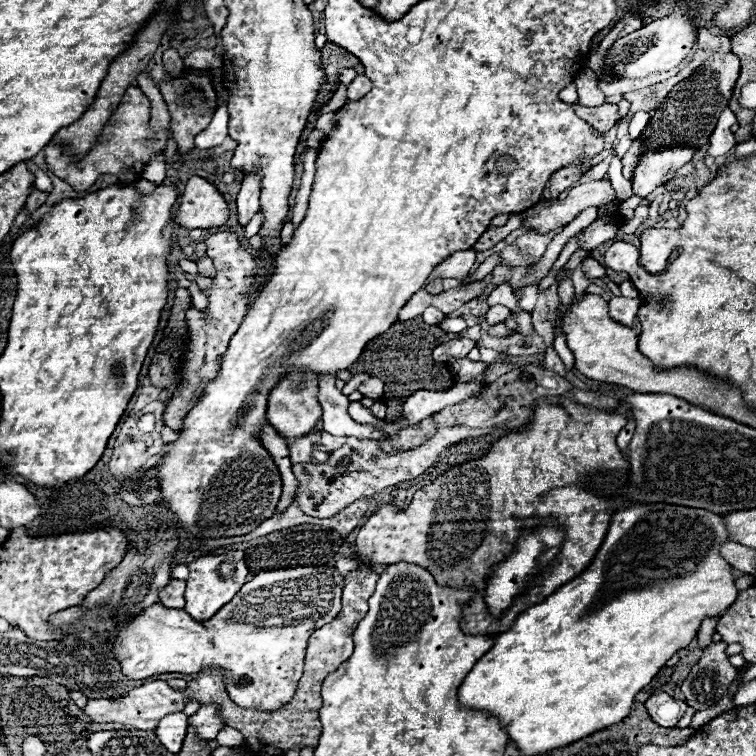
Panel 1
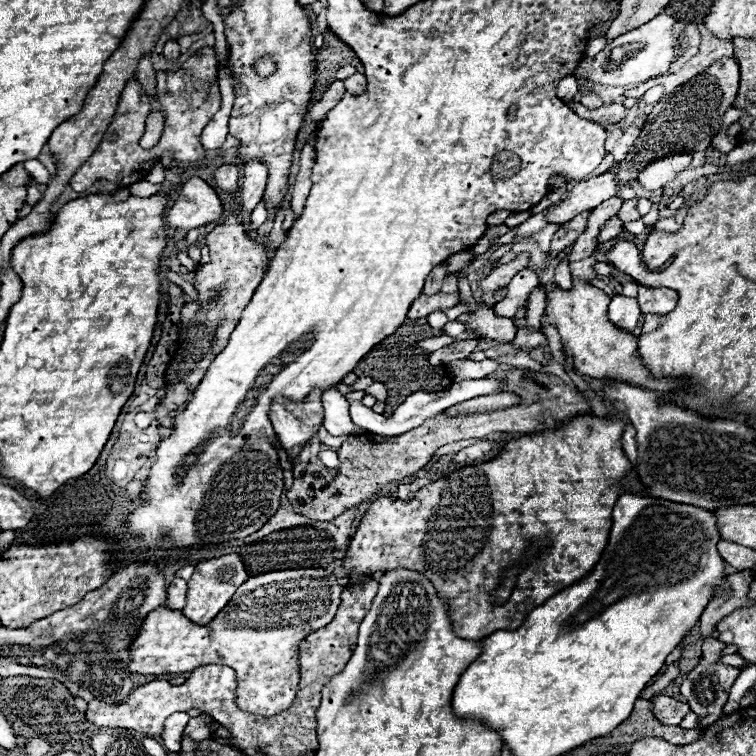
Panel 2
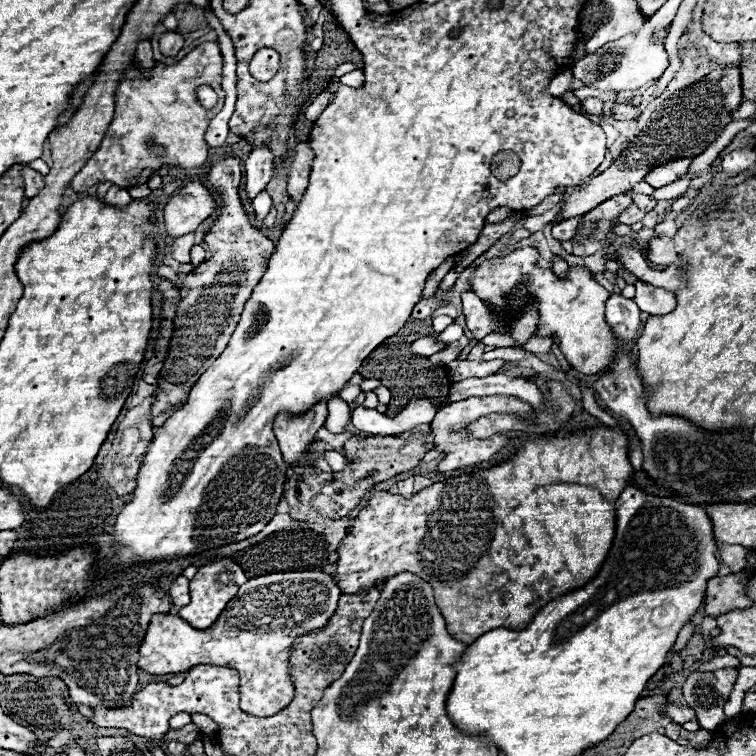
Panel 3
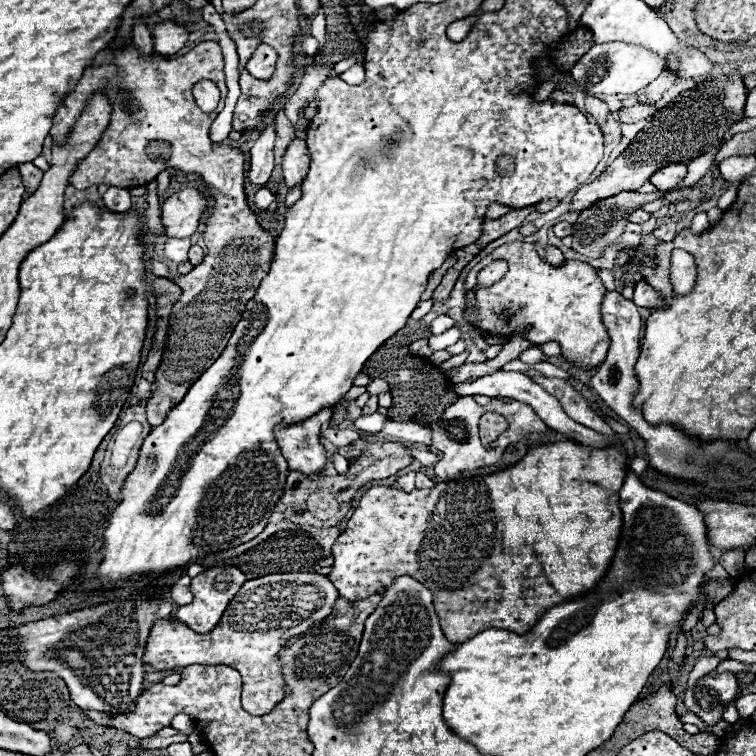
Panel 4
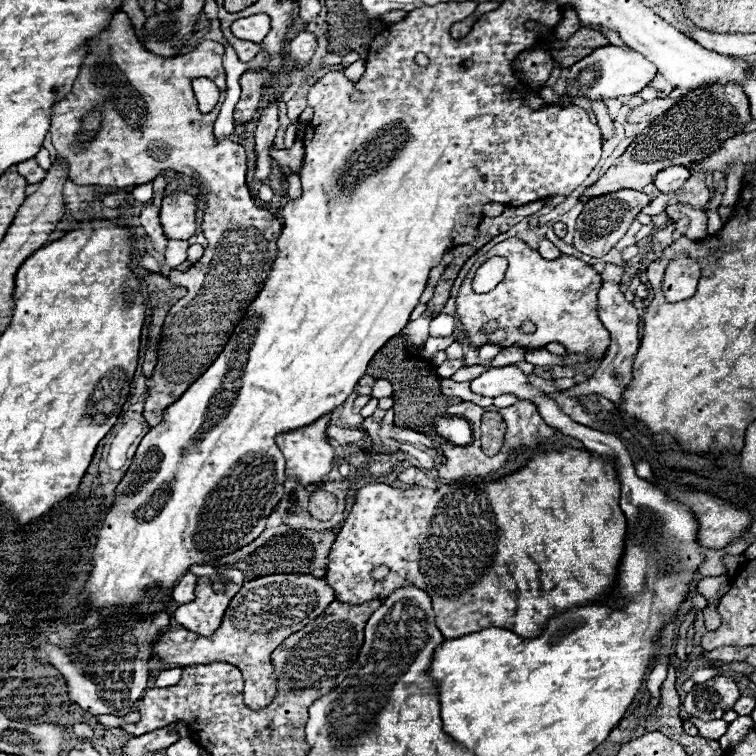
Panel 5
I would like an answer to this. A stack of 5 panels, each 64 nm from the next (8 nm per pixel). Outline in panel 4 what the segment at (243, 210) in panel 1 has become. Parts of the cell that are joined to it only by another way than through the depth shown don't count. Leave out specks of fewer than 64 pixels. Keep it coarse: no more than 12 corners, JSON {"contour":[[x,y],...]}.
{"contour":[[266,120],[250,148],[250,182],[262,186],[274,170],[276,122]]}

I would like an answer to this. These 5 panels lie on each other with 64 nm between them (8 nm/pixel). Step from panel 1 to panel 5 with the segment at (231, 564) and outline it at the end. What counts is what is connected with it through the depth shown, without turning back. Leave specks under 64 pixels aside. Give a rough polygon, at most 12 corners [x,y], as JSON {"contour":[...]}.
{"contour":[[230,568],[198,578],[190,604],[174,620],[200,636],[212,636],[242,584]]}

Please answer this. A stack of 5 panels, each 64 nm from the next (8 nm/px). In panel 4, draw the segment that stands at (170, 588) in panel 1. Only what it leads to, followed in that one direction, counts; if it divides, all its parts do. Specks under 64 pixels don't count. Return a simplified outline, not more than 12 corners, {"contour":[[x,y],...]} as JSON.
{"contour":[[184,574],[170,594],[178,606],[192,602],[190,582]]}

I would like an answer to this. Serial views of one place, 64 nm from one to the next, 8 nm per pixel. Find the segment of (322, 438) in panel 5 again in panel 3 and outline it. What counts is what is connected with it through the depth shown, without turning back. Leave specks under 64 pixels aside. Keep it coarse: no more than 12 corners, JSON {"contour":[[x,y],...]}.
{"contour":[[318,402],[302,416],[278,414],[274,434],[284,462],[312,468],[310,452],[328,408]]}

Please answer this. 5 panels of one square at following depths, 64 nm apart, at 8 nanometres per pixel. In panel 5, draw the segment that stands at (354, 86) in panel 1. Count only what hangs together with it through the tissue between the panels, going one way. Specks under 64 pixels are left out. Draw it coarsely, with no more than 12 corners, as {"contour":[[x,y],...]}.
{"contour":[[360,58],[348,68],[344,68],[350,80],[364,74],[366,62]]}

